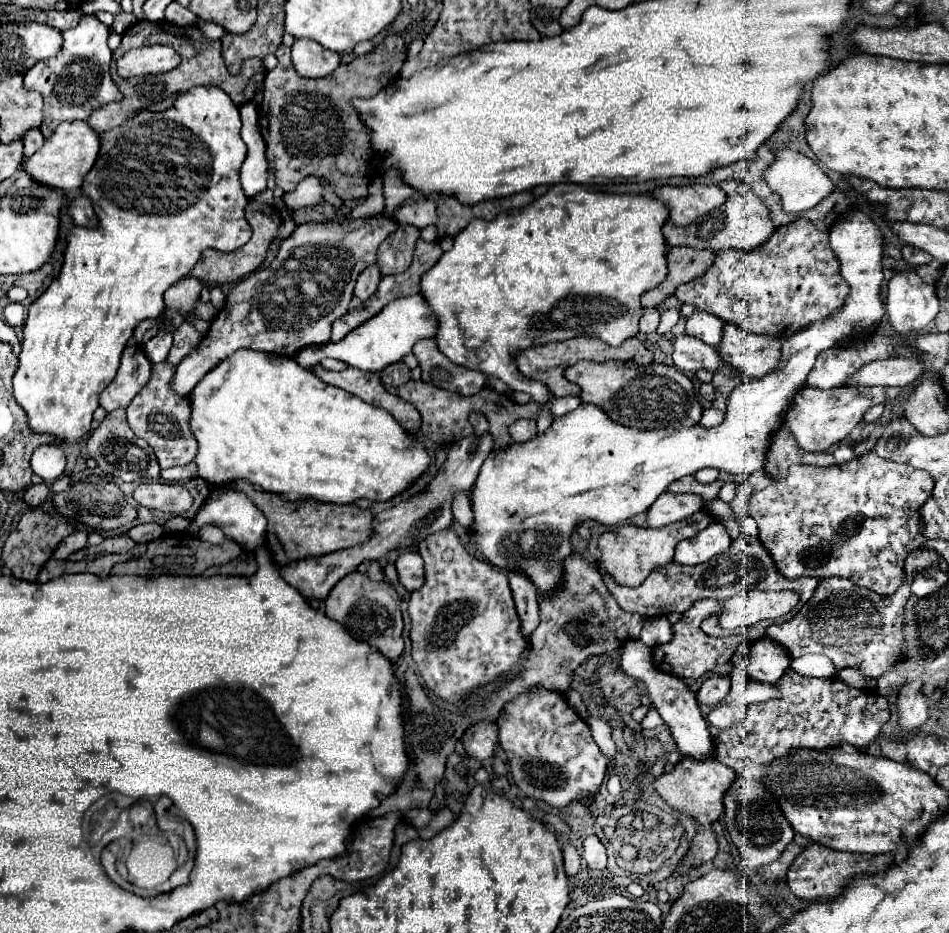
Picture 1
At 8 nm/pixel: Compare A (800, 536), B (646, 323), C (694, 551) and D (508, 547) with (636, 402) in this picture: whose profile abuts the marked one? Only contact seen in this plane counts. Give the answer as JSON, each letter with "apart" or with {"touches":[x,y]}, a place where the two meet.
{"A":"apart","B":"apart","C":"apart","D":{"touches":[631,426]}}

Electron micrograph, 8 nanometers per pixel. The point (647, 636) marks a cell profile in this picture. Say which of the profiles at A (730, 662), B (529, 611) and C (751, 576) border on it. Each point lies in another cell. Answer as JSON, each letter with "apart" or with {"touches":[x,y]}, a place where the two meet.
{"A":{"touches":[665,642]},"B":"apart","C":{"touches":[655,616]}}

